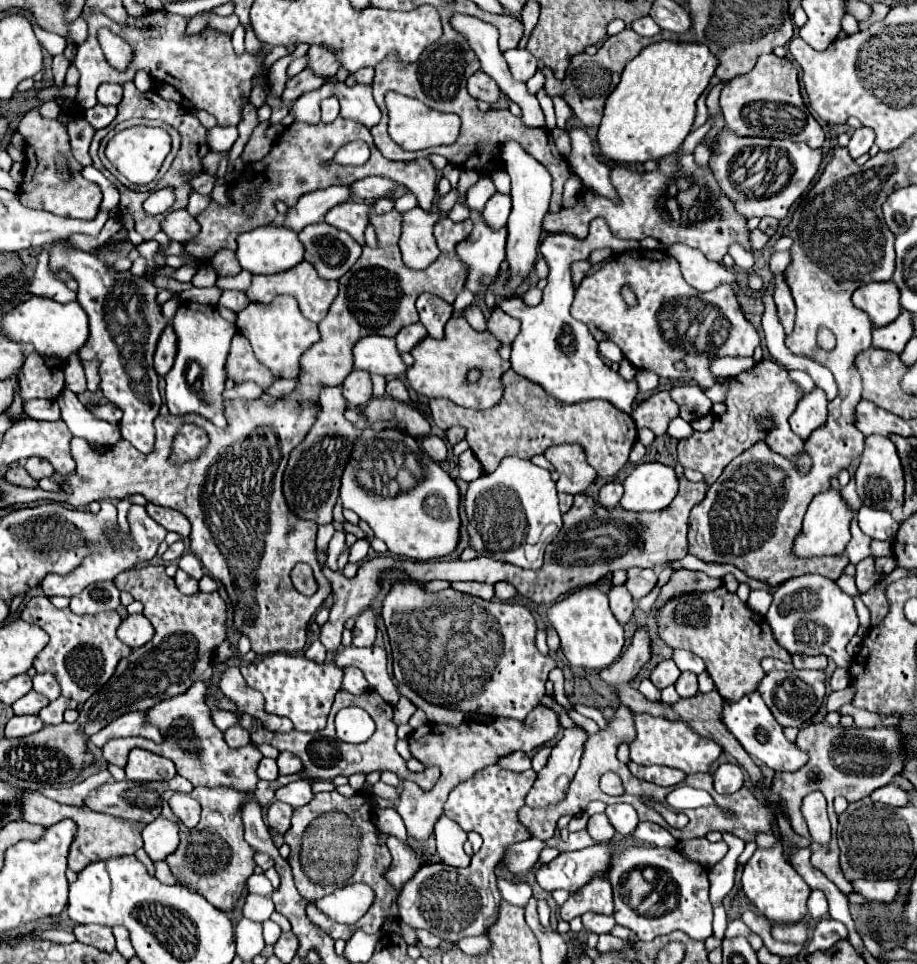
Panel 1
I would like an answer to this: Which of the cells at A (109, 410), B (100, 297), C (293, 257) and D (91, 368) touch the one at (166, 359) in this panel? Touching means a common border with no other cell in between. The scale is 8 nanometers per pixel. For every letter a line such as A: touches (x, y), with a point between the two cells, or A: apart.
A: apart
B: touches (155, 349)
C: apart
D: apart

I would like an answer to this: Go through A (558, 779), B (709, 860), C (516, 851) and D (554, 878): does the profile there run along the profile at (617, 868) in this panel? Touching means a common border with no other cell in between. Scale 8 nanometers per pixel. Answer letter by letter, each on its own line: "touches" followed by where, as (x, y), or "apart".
A: apart
B: touches (691, 859)
C: apart
D: touches (608, 862)

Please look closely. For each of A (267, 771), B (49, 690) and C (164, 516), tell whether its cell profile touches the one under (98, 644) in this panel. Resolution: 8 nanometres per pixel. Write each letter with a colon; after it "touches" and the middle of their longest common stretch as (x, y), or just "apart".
A: apart
B: touches (55, 678)
C: apart

